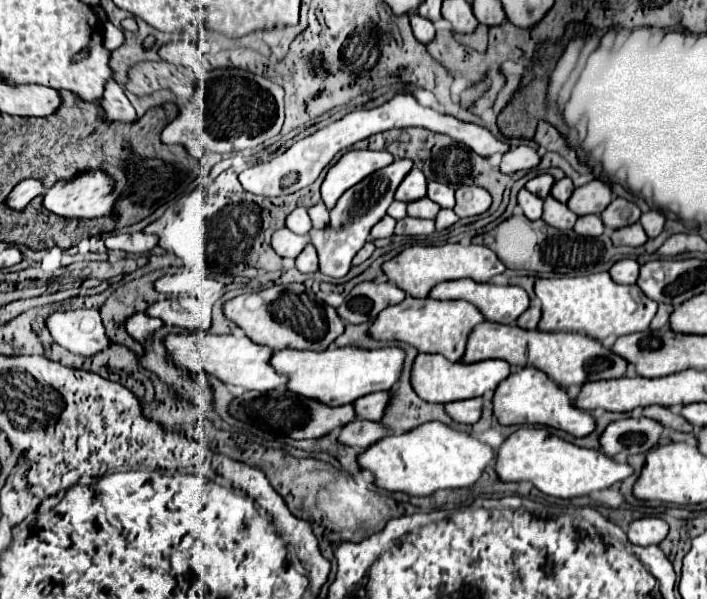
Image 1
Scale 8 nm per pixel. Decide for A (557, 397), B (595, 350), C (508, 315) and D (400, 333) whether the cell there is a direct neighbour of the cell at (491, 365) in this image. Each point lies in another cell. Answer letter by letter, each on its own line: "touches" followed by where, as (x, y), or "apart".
A: touches (501, 382)
B: touches (487, 359)
C: apart
D: touches (441, 354)

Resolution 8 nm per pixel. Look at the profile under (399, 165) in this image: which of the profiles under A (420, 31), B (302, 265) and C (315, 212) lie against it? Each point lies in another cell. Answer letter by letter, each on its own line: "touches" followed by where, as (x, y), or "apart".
A: apart
B: touches (317, 254)
C: touches (327, 225)

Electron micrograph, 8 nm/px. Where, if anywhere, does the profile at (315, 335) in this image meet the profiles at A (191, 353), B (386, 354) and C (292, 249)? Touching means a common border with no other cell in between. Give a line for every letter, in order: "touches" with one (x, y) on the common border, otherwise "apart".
A: touches (259, 344)
B: touches (305, 349)
C: apart

